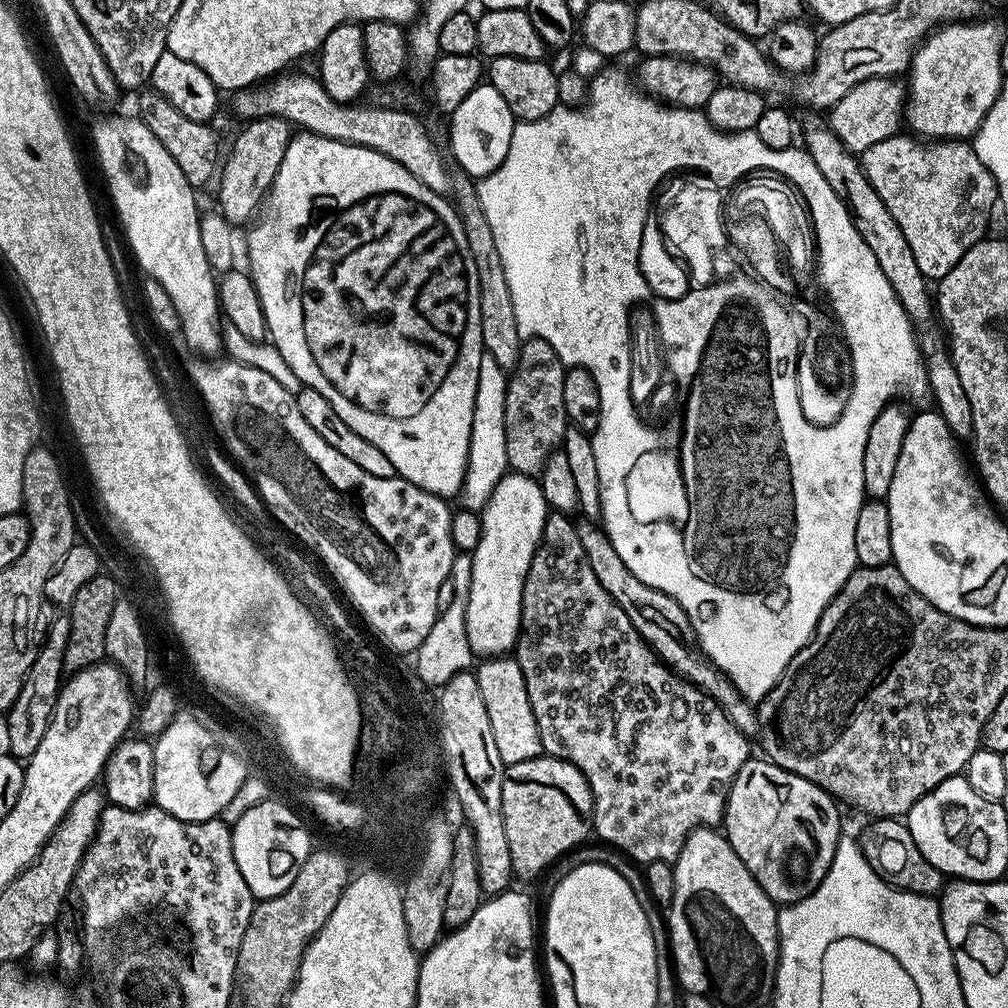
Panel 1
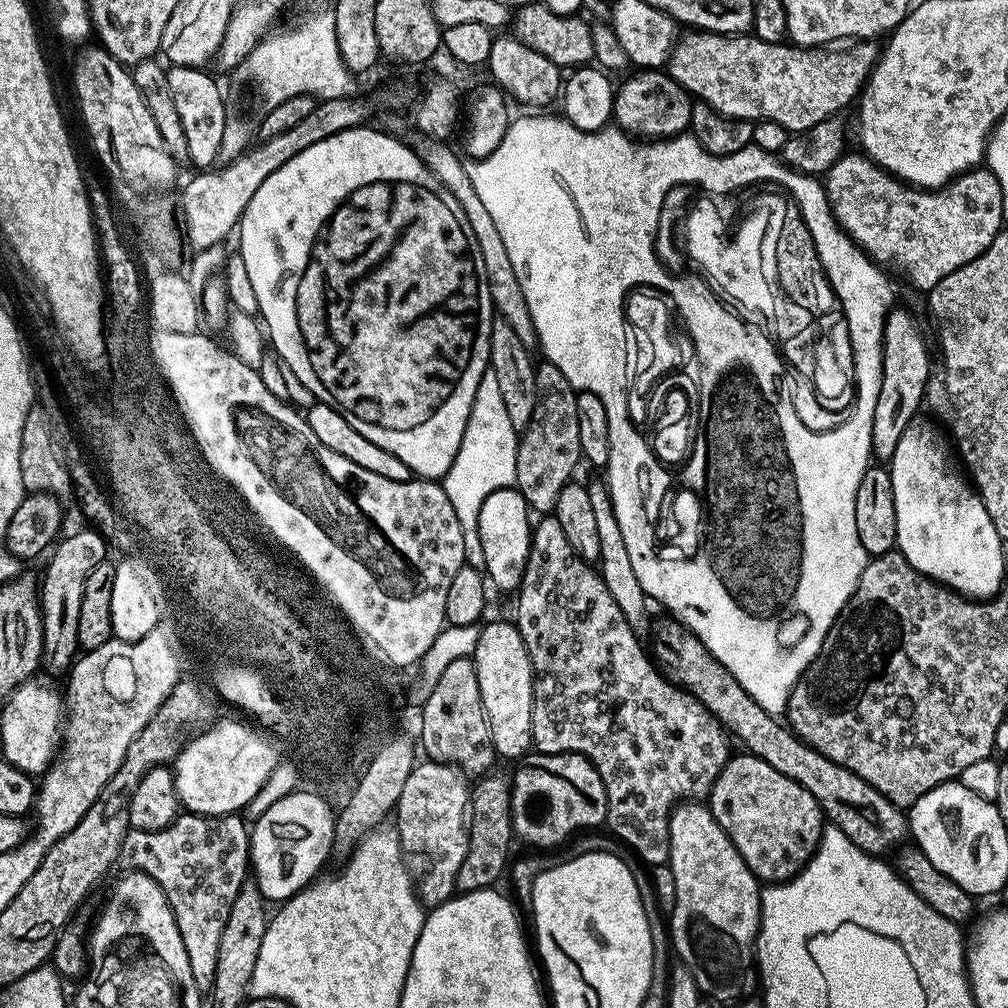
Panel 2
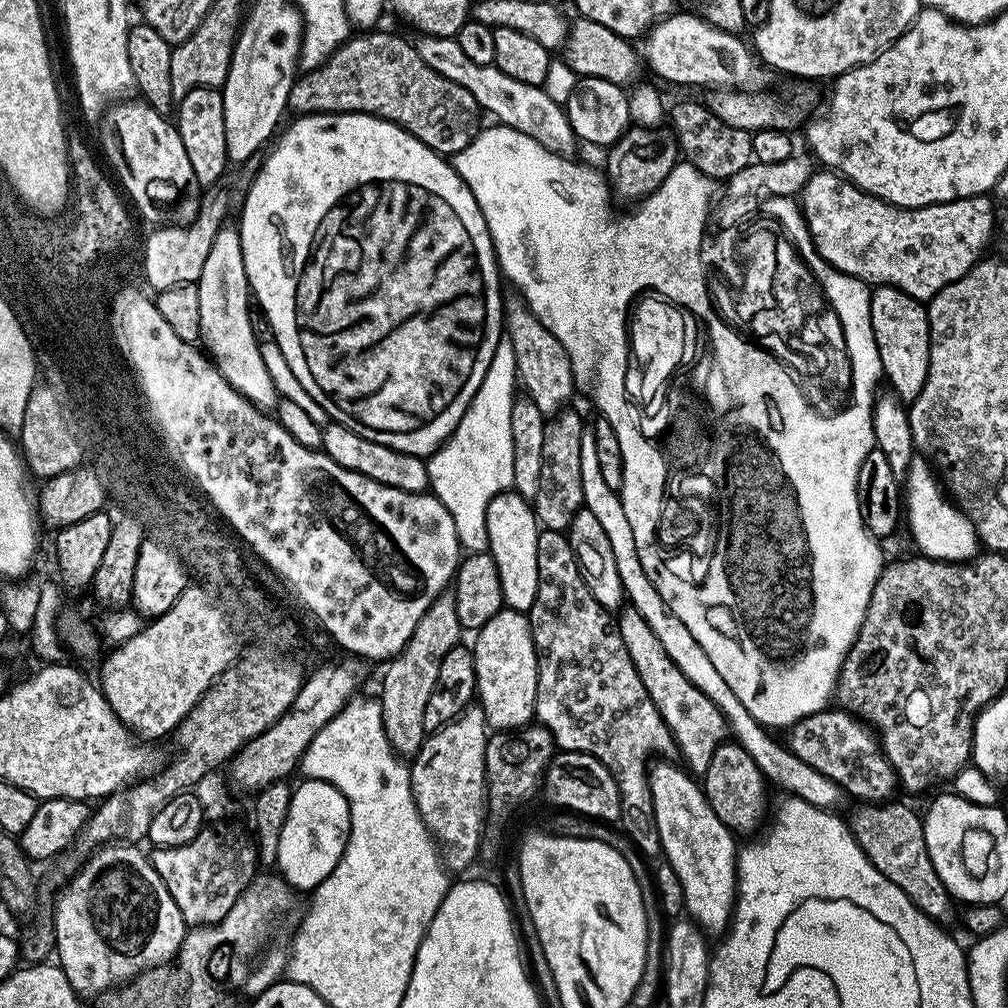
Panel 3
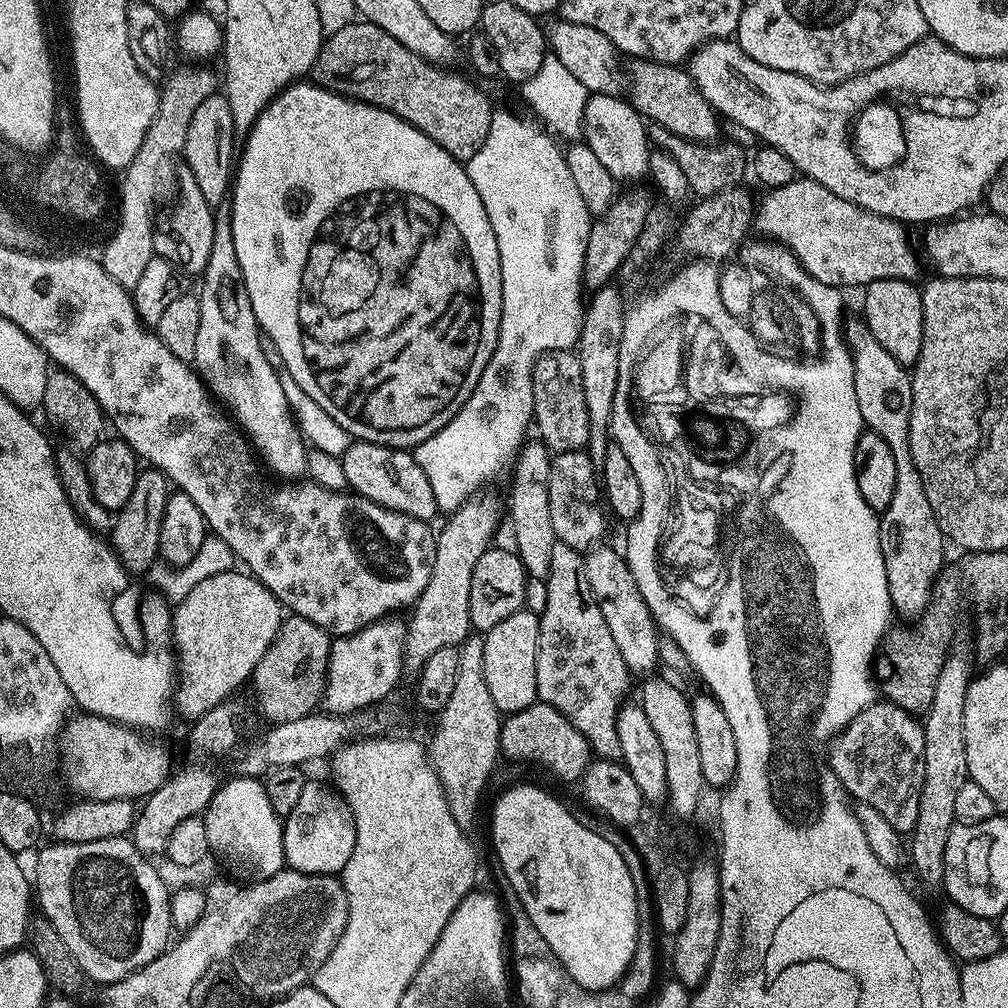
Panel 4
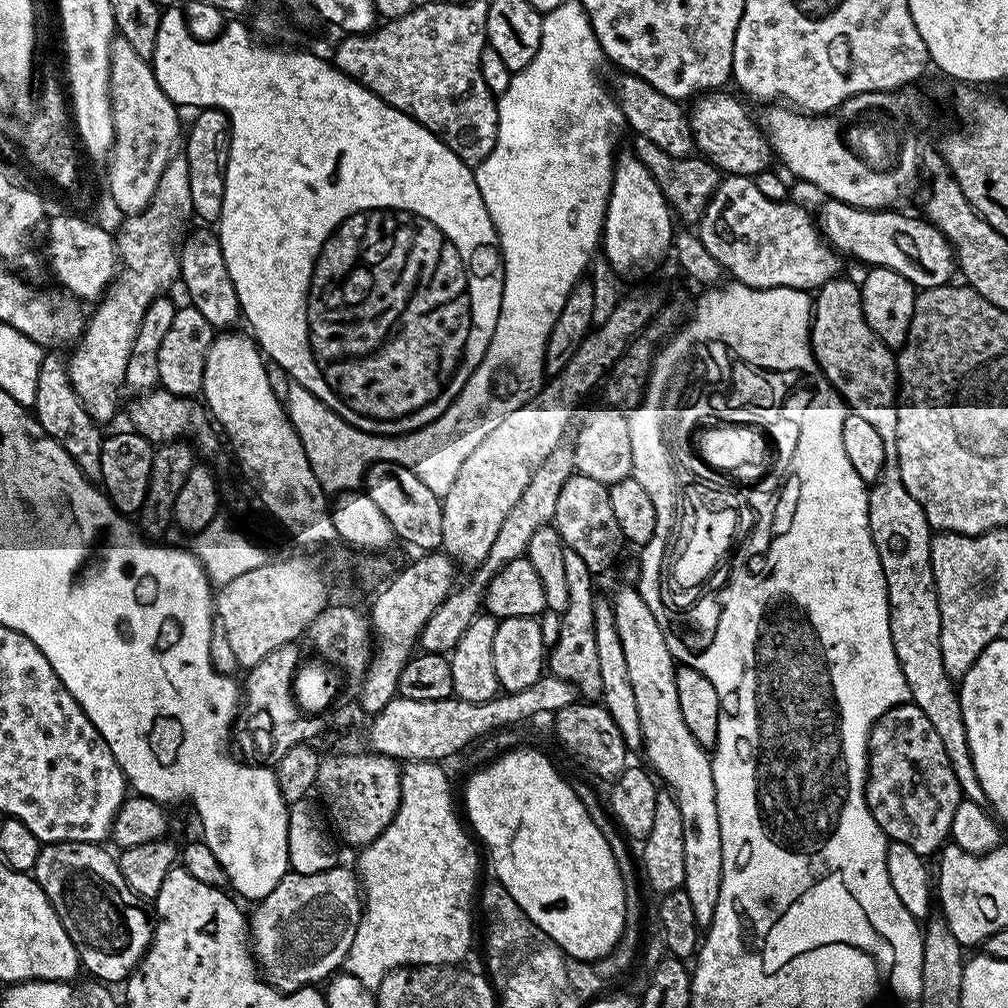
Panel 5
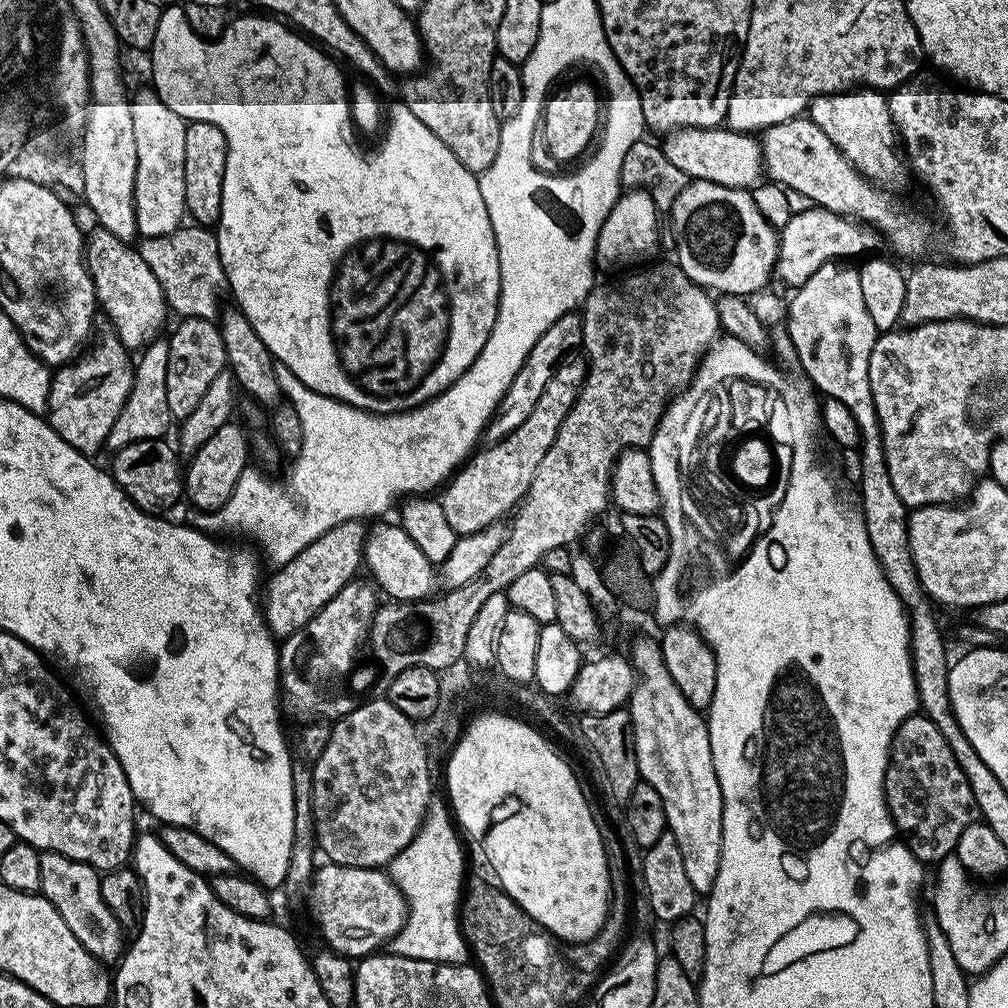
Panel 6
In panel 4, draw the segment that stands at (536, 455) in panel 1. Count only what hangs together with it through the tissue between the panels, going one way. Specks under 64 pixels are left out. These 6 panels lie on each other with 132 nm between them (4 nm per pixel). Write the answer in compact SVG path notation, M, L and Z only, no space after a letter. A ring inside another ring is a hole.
M587 451L558 452L553 455L550 466L550 519L557 541L581 554L587 553L603 541L600 539L608 528L609 517L606 515L606 501L598 466Z

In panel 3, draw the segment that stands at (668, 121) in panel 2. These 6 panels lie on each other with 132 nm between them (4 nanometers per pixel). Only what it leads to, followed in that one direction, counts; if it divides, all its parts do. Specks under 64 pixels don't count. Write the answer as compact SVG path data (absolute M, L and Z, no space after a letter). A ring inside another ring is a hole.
M639 126L629 127L622 139L617 144L607 149L608 168L606 167L606 179L609 189L617 201L624 204L635 205L645 200L650 194L666 182L670 170L678 163L678 149L676 135L671 127L661 126L657 129L642 128Z

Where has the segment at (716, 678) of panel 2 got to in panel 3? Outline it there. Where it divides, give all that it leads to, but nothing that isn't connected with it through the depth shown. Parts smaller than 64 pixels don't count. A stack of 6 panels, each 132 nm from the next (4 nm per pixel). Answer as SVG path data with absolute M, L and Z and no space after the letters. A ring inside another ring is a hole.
M867 802L856 806L850 819L852 837L866 854L866 858L894 886L898 886L932 920L948 926L954 916L955 903L938 878L926 850L926 834L921 813L897 802ZM954 905L954 906L953 906Z

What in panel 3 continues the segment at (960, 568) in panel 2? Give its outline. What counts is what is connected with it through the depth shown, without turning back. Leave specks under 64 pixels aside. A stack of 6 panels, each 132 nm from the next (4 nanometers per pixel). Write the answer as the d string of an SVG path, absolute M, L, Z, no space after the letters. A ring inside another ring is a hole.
M914 458L908 467L904 480L906 495L906 526L912 531L912 540L919 551L930 560L949 562L967 562L977 555L978 541L974 526L967 516L952 503L942 487L941 481L934 475L934 469L927 460Z

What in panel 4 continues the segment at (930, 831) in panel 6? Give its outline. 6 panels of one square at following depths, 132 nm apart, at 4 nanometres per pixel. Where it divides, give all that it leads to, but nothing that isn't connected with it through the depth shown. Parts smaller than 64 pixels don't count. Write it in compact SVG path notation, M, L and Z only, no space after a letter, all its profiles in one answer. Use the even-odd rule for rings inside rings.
M874 702L844 727L843 732L831 741L826 752L832 773L840 780L840 785L853 801L874 806L894 830L910 834L918 822L918 806L922 798L922 788L926 778L926 738L924 725L913 713L902 710L897 704Z

